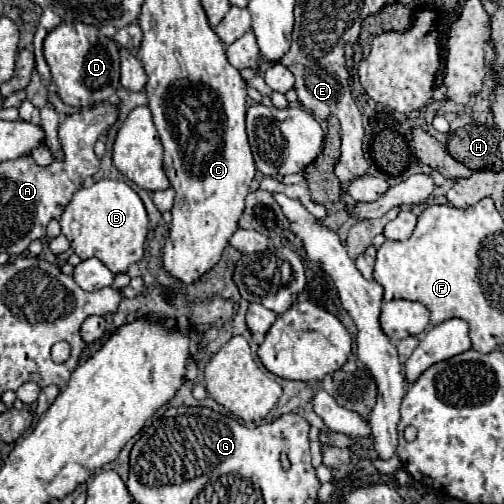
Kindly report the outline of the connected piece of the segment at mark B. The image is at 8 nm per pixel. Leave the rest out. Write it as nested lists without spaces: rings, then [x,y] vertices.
[[[99,180],[89,188],[81,188],[73,196],[59,224],[63,236],[67,236],[73,252],[81,260],[95,256],[113,274],[121,274],[127,272],[131,264],[137,264],[141,260],[149,218],[141,198],[129,184],[121,180]]]

